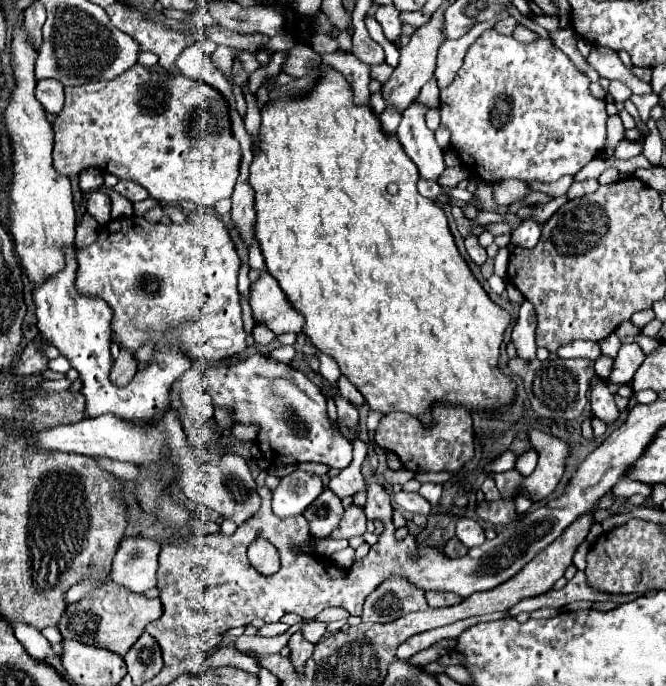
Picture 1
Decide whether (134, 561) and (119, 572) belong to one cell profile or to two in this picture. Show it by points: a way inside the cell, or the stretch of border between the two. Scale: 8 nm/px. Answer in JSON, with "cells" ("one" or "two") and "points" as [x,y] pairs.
{"cells":"one","points":[[127,569]]}

